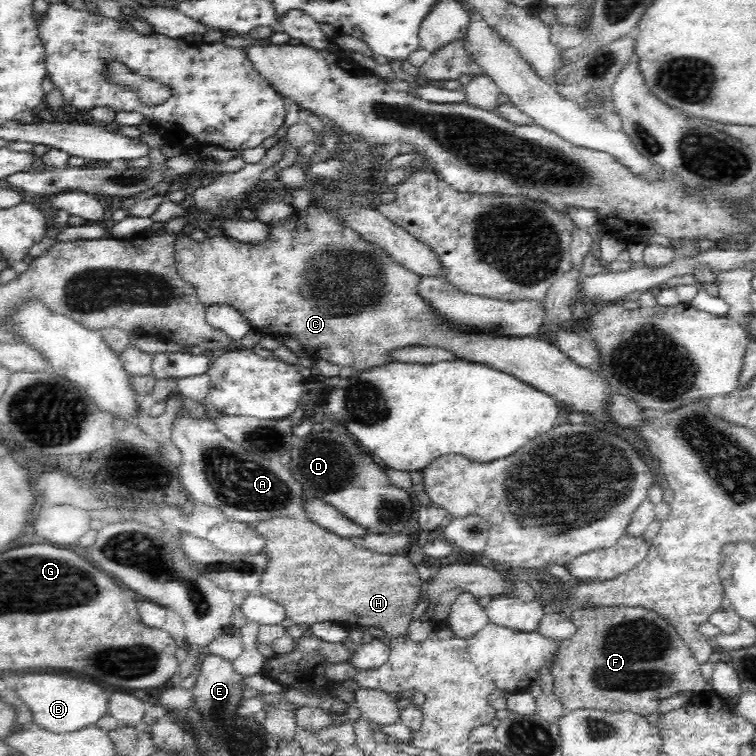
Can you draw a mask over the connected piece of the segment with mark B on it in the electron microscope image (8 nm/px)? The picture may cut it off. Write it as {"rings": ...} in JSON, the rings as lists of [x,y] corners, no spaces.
{"rings":[[[24,674],[20,676],[15,691],[29,706],[33,722],[52,731],[70,733],[88,724],[98,722],[108,714],[109,696],[106,690],[94,682],[56,676],[56,674]]]}

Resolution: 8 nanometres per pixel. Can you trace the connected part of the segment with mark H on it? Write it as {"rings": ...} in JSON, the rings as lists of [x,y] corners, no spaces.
{"rings":[[[294,517],[294,518],[272,518],[272,520],[262,521],[255,524],[257,530],[260,534],[264,535],[266,538],[266,546],[264,552],[270,557],[271,563],[269,564],[269,569],[267,573],[264,574],[260,587],[257,591],[261,597],[267,598],[268,600],[278,602],[282,606],[285,606],[286,612],[290,620],[295,622],[303,627],[310,628],[313,624],[318,624],[321,622],[334,623],[335,625],[341,626],[375,626],[383,629],[387,636],[400,636],[407,634],[407,628],[412,620],[412,612],[414,608],[419,603],[419,600],[422,596],[421,590],[423,582],[419,579],[418,573],[416,571],[416,564],[412,562],[406,556],[400,554],[391,555],[391,554],[380,554],[371,548],[366,546],[360,546],[360,544],[354,542],[350,539],[345,539],[337,534],[334,534],[332,531],[322,528],[319,524],[310,521],[305,517]]]}

